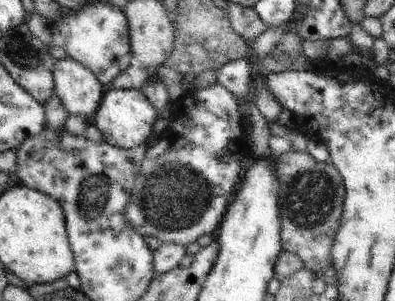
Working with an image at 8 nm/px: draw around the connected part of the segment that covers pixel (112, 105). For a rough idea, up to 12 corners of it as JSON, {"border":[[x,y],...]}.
{"border":[[141,89],[106,91],[91,123],[120,149],[146,143],[158,113]]}

